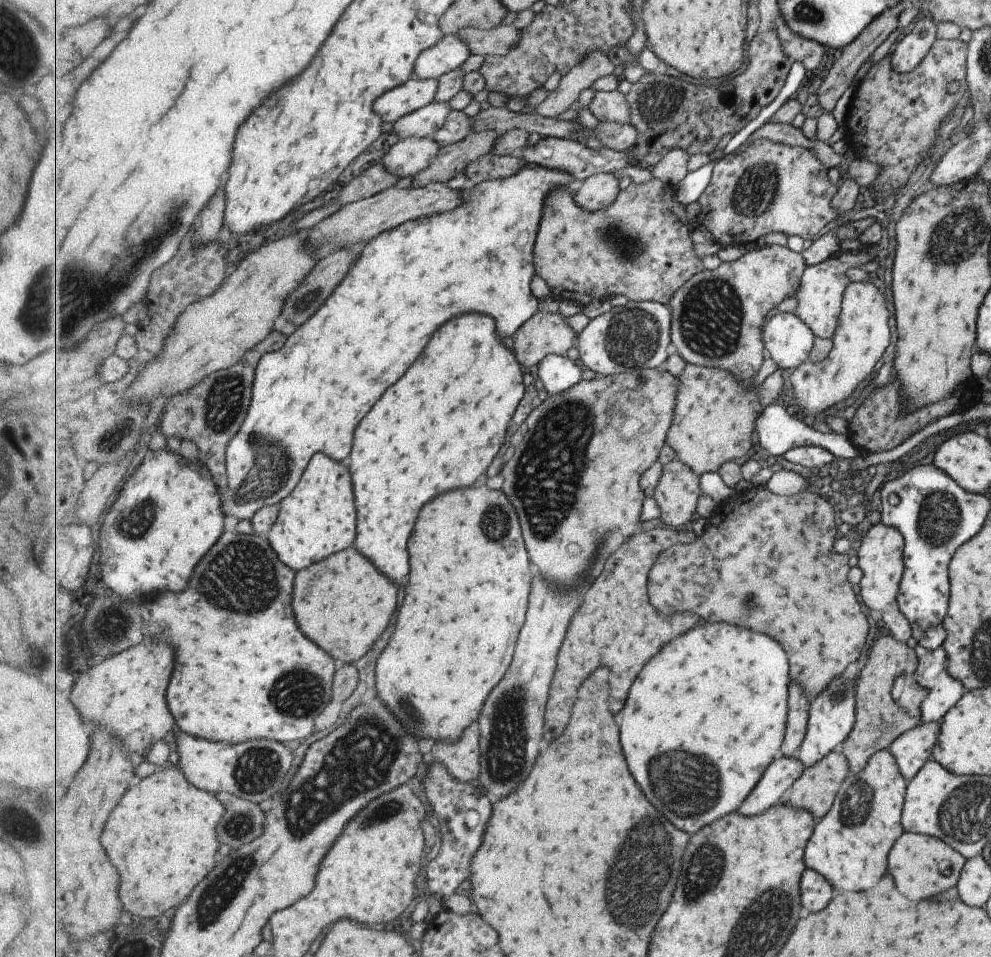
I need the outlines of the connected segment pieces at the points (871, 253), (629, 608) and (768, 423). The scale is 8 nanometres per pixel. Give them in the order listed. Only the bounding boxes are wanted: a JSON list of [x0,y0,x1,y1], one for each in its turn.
[[795,243,883,338],[547,528,702,738],[756,404,861,459]]

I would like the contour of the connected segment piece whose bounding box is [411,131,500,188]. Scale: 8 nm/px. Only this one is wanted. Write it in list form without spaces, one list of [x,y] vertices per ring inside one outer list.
[[[482,131],[477,134],[471,133],[455,144],[444,146],[432,165],[413,177],[411,186],[425,188],[436,182],[446,183],[453,176],[465,173],[471,162],[492,152],[499,136],[499,132]]]

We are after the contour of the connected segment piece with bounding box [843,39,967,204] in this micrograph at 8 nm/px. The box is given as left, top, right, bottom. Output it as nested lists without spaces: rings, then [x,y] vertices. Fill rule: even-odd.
[[[936,39],[925,57],[908,74],[898,74],[892,70],[887,54],[881,61],[871,65],[868,72],[856,88],[851,104],[849,104],[848,118],[845,118],[843,128],[847,147],[858,152],[858,158],[878,164],[881,169],[875,180],[869,184],[871,189],[868,199],[876,204],[887,196],[898,192],[910,178],[910,175],[921,168],[919,164],[931,152],[939,134],[939,128],[946,119],[951,117],[953,108],[961,104],[967,97],[966,91],[966,44],[959,40],[945,41]],[[957,82],[957,92],[949,94],[947,84]]]

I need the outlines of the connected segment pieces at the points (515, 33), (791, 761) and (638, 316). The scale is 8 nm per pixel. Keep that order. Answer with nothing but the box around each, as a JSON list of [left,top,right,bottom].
[[456,25,521,57],[738,756,806,816],[576,301,672,376]]

